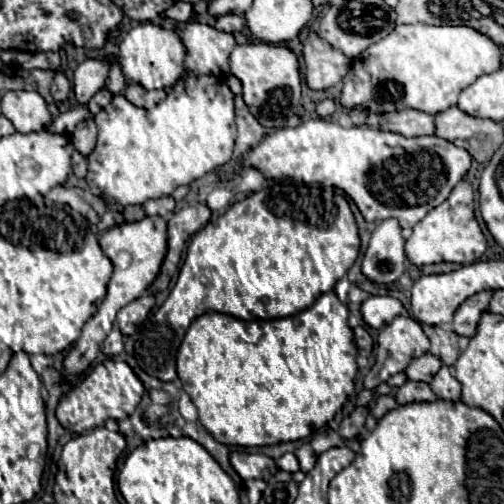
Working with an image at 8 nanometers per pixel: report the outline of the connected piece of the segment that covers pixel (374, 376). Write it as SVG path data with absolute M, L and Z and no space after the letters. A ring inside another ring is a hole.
M397 315L377 339L377 361L367 373L365 389L375 389L391 375L405 371L411 359L429 351L429 339L421 325L409 315Z

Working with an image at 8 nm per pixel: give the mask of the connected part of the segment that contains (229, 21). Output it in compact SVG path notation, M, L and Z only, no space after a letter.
M221 15L213 21L213 27L225 33L239 33L245 29L245 19L241 15Z

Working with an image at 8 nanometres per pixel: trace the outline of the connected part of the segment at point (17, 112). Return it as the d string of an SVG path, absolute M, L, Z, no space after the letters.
M7 91L3 95L3 115L19 133L41 131L51 121L47 103L37 91Z

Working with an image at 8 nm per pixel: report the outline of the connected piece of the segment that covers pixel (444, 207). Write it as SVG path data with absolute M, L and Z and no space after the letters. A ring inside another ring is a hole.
M461 181L449 195L445 203L431 209L411 231L411 237L405 241L405 253L407 259L421 267L429 263L441 263L441 261L453 261L461 265L469 265L475 259L479 259L487 249L485 235L475 219L475 199L473 199L473 187L467 181Z

